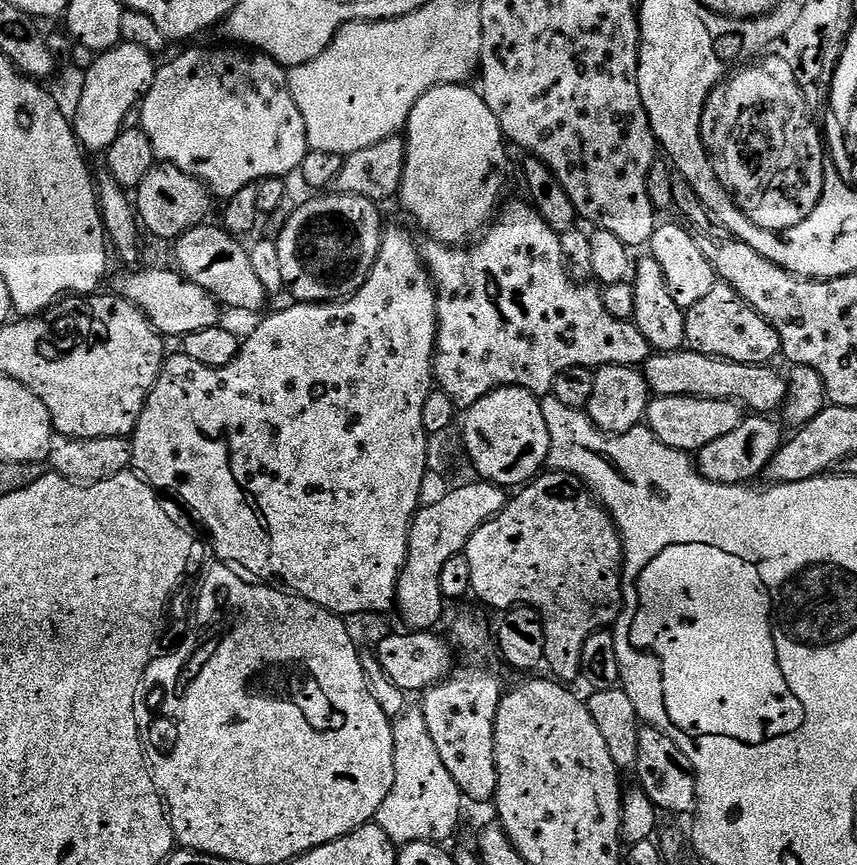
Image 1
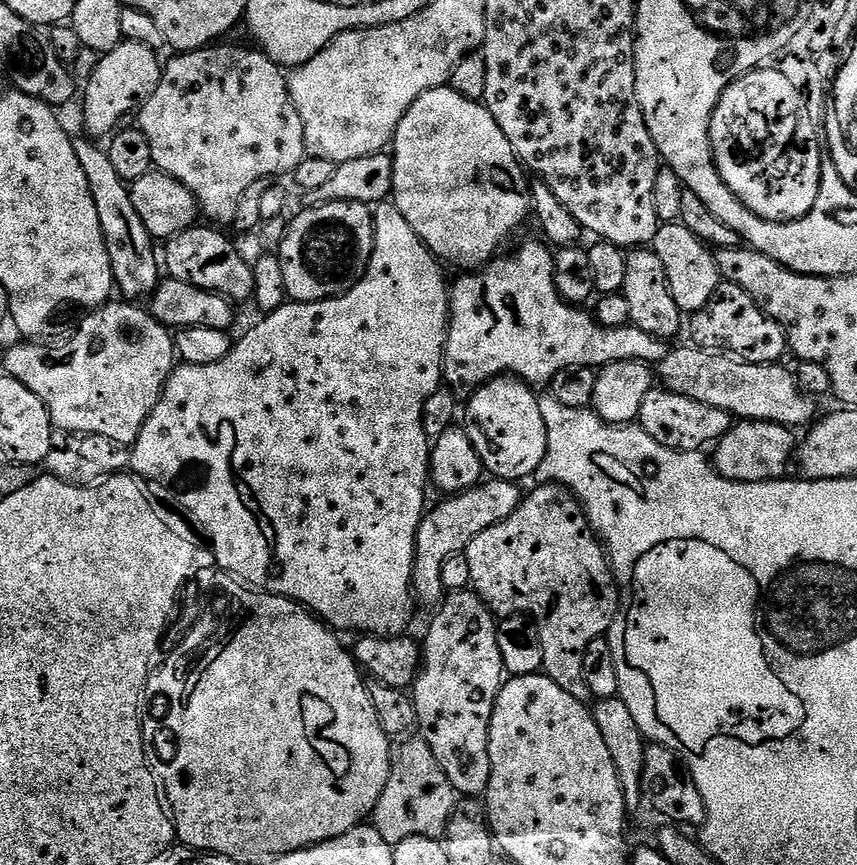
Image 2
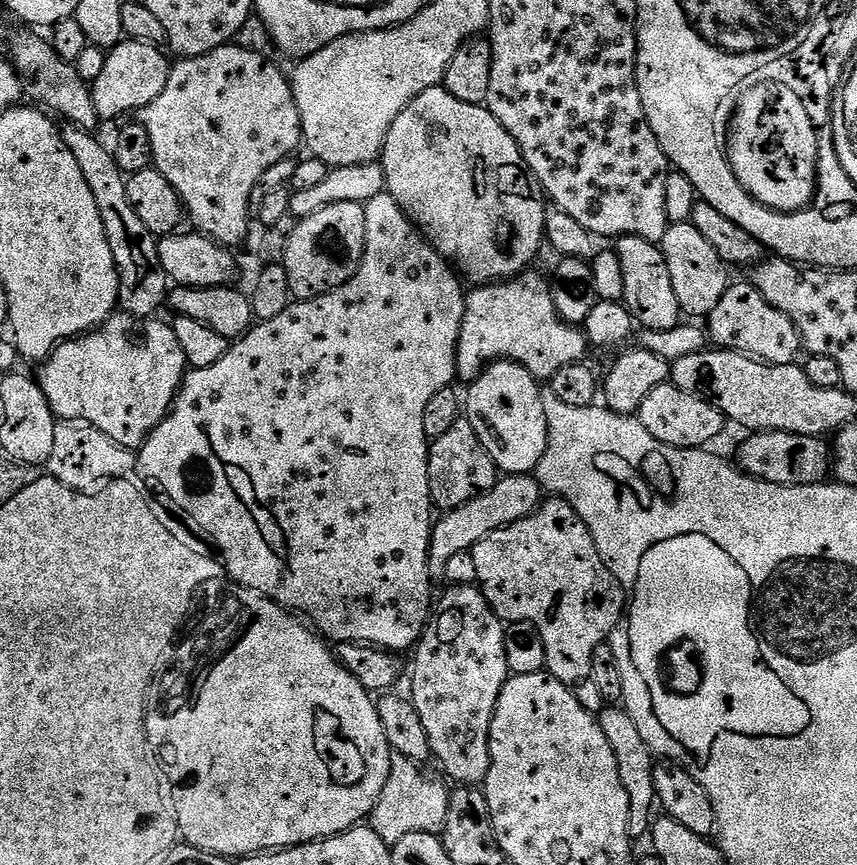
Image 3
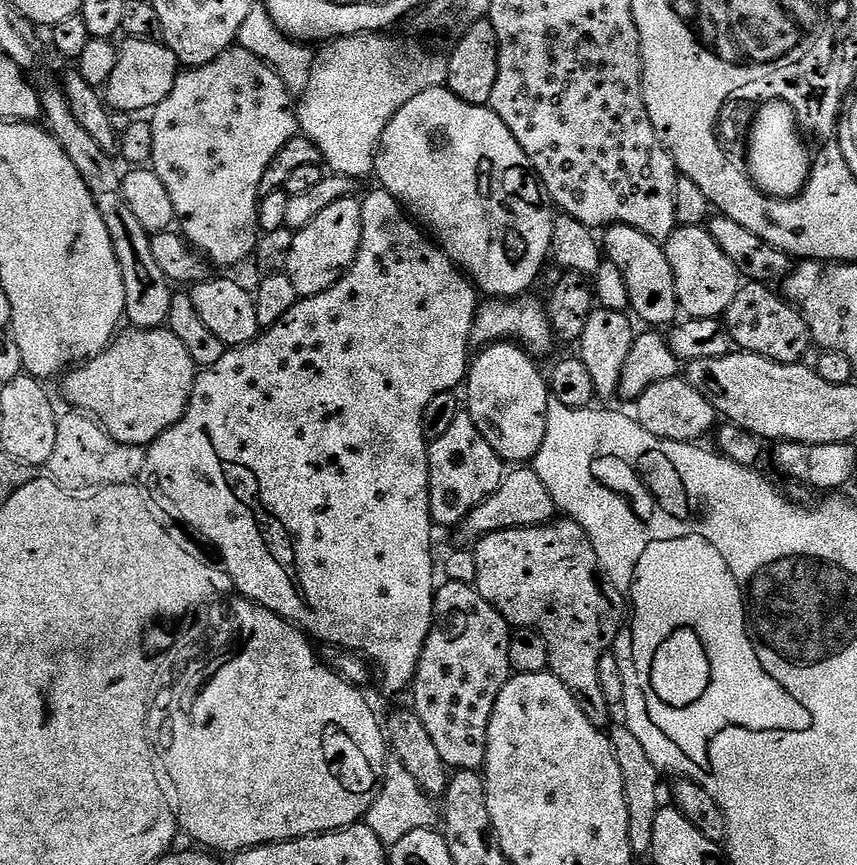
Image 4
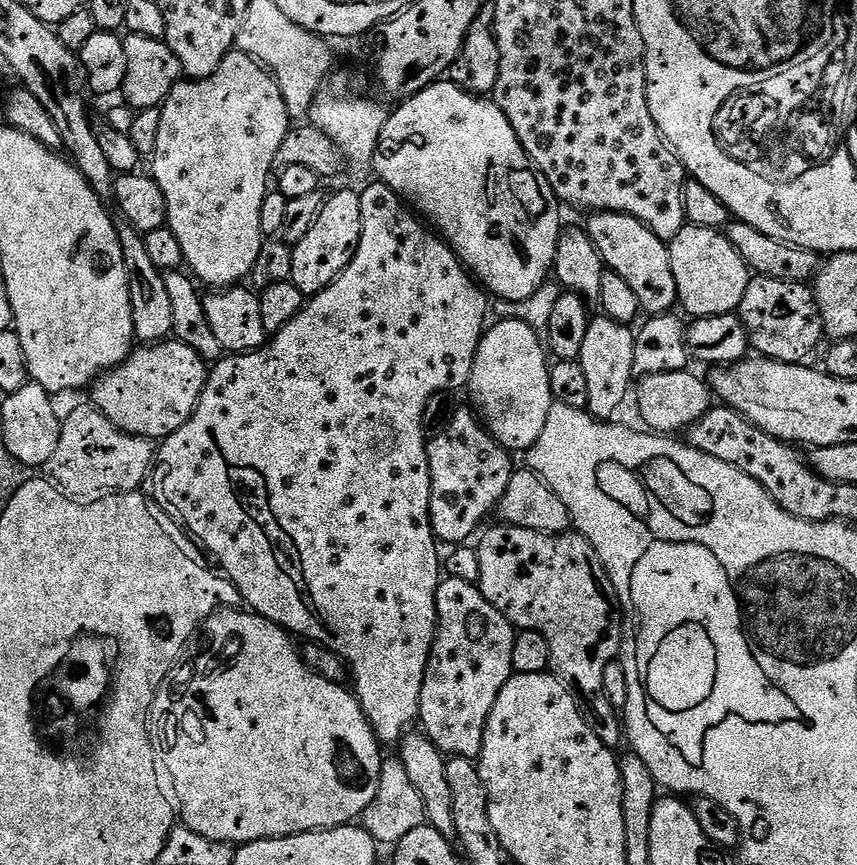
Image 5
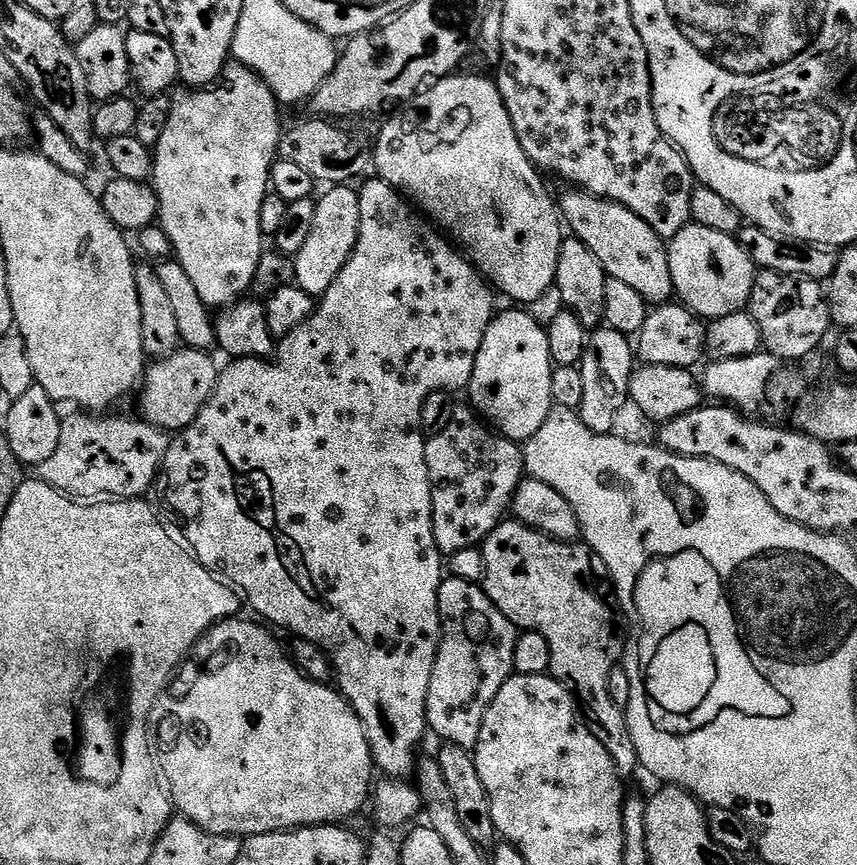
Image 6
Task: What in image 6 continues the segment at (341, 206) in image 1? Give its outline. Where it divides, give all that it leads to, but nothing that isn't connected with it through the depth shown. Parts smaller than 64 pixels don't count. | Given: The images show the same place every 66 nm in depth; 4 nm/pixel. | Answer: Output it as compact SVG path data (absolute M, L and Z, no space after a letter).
M332 186L327 189L321 200L315 201L316 213L312 221L314 230L306 237L306 242L300 244L298 254L294 258L296 266L295 284L306 294L317 298L323 296L330 286L334 286L334 278L342 274L346 262L354 254L354 246L360 233L360 194L352 186Z

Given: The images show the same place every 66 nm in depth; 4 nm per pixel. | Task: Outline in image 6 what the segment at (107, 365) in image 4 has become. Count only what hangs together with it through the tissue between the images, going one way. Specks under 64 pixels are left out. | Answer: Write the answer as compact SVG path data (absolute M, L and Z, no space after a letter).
M181 347L170 355L149 363L144 370L142 387L139 389L140 412L145 421L162 428L169 434L182 431L206 406L216 385L218 367L207 352Z

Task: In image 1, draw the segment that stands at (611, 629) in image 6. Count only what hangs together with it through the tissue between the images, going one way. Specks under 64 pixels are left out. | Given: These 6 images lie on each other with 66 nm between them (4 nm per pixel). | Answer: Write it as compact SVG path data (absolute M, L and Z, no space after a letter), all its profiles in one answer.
M548 470L529 480L509 499L508 505L496 515L496 519L487 520L470 538L467 548L463 555L470 562L470 582L472 583L471 595L477 596L488 608L503 610L505 608L519 608L527 606L533 608L540 614L544 623L544 633L546 634L546 650L544 651L544 664L549 668L551 675L560 682L572 682L580 676L580 667L585 667L586 661L582 658L582 646L586 646L586 638L590 634L601 630L608 630L616 623L620 616L622 607L622 569L624 566L624 544L620 540L620 531L616 529L616 524L612 521L612 515L605 510L603 504L596 499L593 493L589 492L588 487L574 474L563 470Z

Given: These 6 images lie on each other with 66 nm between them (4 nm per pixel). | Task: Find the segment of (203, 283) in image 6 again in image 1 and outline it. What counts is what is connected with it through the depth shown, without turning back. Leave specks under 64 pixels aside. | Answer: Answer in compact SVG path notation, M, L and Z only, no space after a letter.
M192 48L189 52L174 57L169 64L161 63L156 69L154 82L148 93L145 94L140 108L144 133L150 138L150 146L154 146L157 161L178 166L178 170L203 180L208 185L209 193L216 198L219 198L219 196L223 196L223 198L232 197L238 194L243 187L266 180L269 176L287 177L287 172L295 173L299 169L301 162L304 161L306 154L310 151L306 138L306 122L302 122L302 114L290 94L287 71L281 68L278 62L271 60L269 56L255 50L236 51L240 52L231 52L228 48Z

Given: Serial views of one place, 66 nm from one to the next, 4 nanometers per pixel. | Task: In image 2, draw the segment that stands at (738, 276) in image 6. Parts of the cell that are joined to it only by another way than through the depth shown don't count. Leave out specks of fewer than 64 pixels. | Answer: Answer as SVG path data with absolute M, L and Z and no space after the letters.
M683 222L661 223L650 247L658 254L658 258L662 258L662 266L666 266L670 294L674 294L674 302L678 302L681 313L694 314L702 310L702 306L706 306L710 298L714 298L718 286L722 283L722 277L713 249L699 240Z

